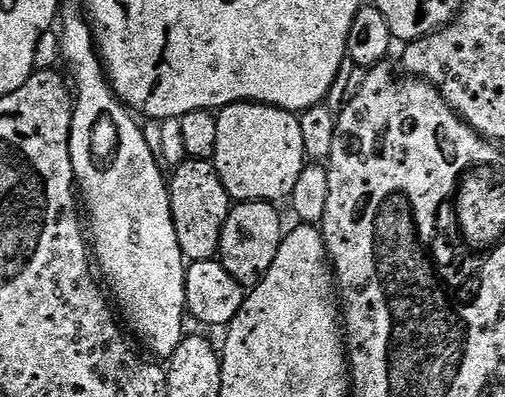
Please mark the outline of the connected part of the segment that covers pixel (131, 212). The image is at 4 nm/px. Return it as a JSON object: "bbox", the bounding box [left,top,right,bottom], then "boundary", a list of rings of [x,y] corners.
{"bbox":[61,26,187,358],"boundary":[[[85,26],[85,28],[69,28],[69,29],[67,29],[67,30],[66,30],[66,32],[65,32],[65,33],[63,33],[63,34],[62,34],[62,36],[61,36],[61,56],[62,56],[62,58],[63,58],[63,59],[65,59],[65,60],[66,60],[66,62],[67,62],[67,63],[69,63],[69,72],[70,72],[70,73],[69,73],[69,72],[68,72],[68,75],[69,75],[69,76],[70,76],[70,77],[71,77],[71,80],[72,80],[72,76],[71,76],[71,75],[73,75],[73,80],[74,80],[74,82],[75,82],[75,83],[77,83],[77,88],[76,88],[76,87],[75,87],[75,107],[74,107],[74,109],[73,109],[73,121],[72,121],[72,122],[71,122],[71,134],[70,134],[70,135],[69,135],[69,153],[70,153],[70,154],[71,154],[71,166],[72,166],[72,167],[73,167],[73,178],[74,178],[74,181],[75,181],[75,184],[76,184],[76,187],[77,187],[77,188],[78,188],[78,189],[79,189],[79,196],[80,196],[80,199],[81,199],[81,200],[82,200],[82,201],[83,201],[83,208],[84,208],[84,211],[85,211],[85,208],[86,208],[86,210],[87,210],[87,211],[89,211],[89,220],[88,220],[88,216],[87,216],[87,228],[88,228],[88,231],[89,231],[89,232],[90,232],[90,233],[91,233],[91,252],[92,252],[92,255],[93,255],[93,256],[94,256],[94,257],[95,257],[95,264],[96,264],[96,267],[97,267],[97,268],[98,268],[98,269],[99,269],[99,272],[100,272],[100,268],[99,268],[99,267],[101,267],[101,272],[102,272],[102,273],[101,273],[101,272],[100,272],[100,275],[101,275],[101,276],[102,276],[102,277],[103,277],[103,280],[104,280],[104,276],[103,276],[103,275],[105,275],[105,280],[106,280],[106,281],[105,281],[105,280],[104,280],[104,283],[105,283],[105,284],[106,284],[106,285],[107,285],[107,288],[108,288],[108,284],[107,284],[107,283],[109,283],[109,288],[110,288],[110,289],[109,289],[109,288],[108,288],[108,291],[109,291],[109,292],[110,292],[110,293],[112,293],[112,292],[111,292],[111,291],[113,291],[113,292],[114,292],[114,294],[115,294],[115,295],[117,295],[117,304],[118,304],[118,305],[117,305],[117,304],[116,304],[116,307],[117,307],[117,308],[118,308],[118,309],[119,309],[119,312],[120,312],[120,308],[119,308],[119,307],[121,307],[121,312],[122,312],[122,313],[121,313],[121,312],[120,312],[120,315],[121,315],[121,316],[122,316],[122,317],[123,317],[123,320],[124,320],[124,316],[123,316],[123,315],[125,315],[125,320],[126,320],[126,321],[125,321],[125,320],[124,320],[124,323],[125,323],[125,324],[126,324],[126,325],[128,325],[128,324],[127,324],[127,323],[129,323],[129,324],[130,324],[130,326],[131,326],[131,327],[133,327],[133,328],[134,328],[134,330],[135,330],[135,331],[137,331],[137,332],[138,332],[138,334],[139,334],[139,335],[141,335],[141,340],[142,340],[142,342],[143,342],[143,343],[145,343],[145,344],[146,344],[146,346],[147,346],[147,347],[149,347],[149,348],[150,348],[150,350],[151,350],[151,351],[153,351],[153,352],[154,352],[154,354],[155,354],[155,355],[157,355],[157,356],[164,356],[164,358],[169,358],[169,357],[170,357],[170,356],[171,356],[171,355],[172,355],[172,354],[173,354],[173,352],[174,352],[174,351],[175,351],[175,350],[176,350],[176,348],[177,348],[177,347],[179,347],[179,345],[180,345],[180,344],[181,344],[181,341],[182,341],[182,339],[183,339],[183,337],[184,337],[184,336],[185,336],[185,335],[186,335],[186,332],[187,332],[187,329],[185,329],[185,320],[186,320],[186,321],[187,321],[187,309],[186,309],[186,307],[185,307],[185,270],[186,270],[186,267],[187,267],[187,261],[186,261],[186,259],[185,259],[185,255],[184,255],[184,254],[182,254],[182,252],[181,252],[181,247],[180,247],[180,246],[179,246],[179,238],[178,238],[178,237],[177,237],[177,235],[176,235],[176,234],[175,234],[175,222],[174,222],[174,221],[173,221],[173,215],[172,215],[172,214],[171,214],[171,202],[170,202],[170,201],[169,201],[169,185],[168,185],[168,183],[167,183],[167,176],[166,176],[166,173],[165,173],[165,176],[164,176],[164,174],[163,174],[163,173],[161,173],[161,168],[162,168],[162,165],[161,165],[161,164],[160,164],[160,163],[159,163],[159,156],[158,156],[158,153],[157,153],[157,152],[156,152],[156,151],[155,151],[155,148],[154,148],[154,145],[153,145],[153,148],[152,148],[152,146],[151,146],[151,145],[149,145],[149,144],[148,144],[148,142],[147,142],[147,141],[145,141],[145,136],[144,136],[144,134],[143,134],[143,133],[141,133],[141,128],[140,128],[140,126],[139,126],[139,125],[137,125],[137,120],[138,120],[138,117],[137,117],[137,116],[136,116],[136,115],[134,115],[134,113],[133,113],[133,112],[132,112],[132,111],[130,111],[130,109],[129,109],[129,108],[128,108],[128,107],[126,107],[126,105],[124,105],[124,104],[122,104],[122,103],[121,103],[121,101],[120,101],[120,100],[118,100],[118,99],[117,99],[117,94],[116,94],[116,92],[114,92],[114,90],[113,90],[113,86],[112,86],[112,84],[110,84],[110,83],[109,83],[109,81],[108,81],[108,79],[107,79],[107,73],[106,73],[106,71],[105,71],[105,65],[104,65],[104,63],[103,63],[103,61],[102,61],[102,59],[101,59],[101,57],[100,57],[100,55],[99,55],[99,52],[98,52],[98,49],[97,49],[97,48],[96,48],[96,47],[95,47],[95,33],[94,33],[94,31],[93,31],[93,29],[92,29],[92,27],[89,27],[89,26]]]}

